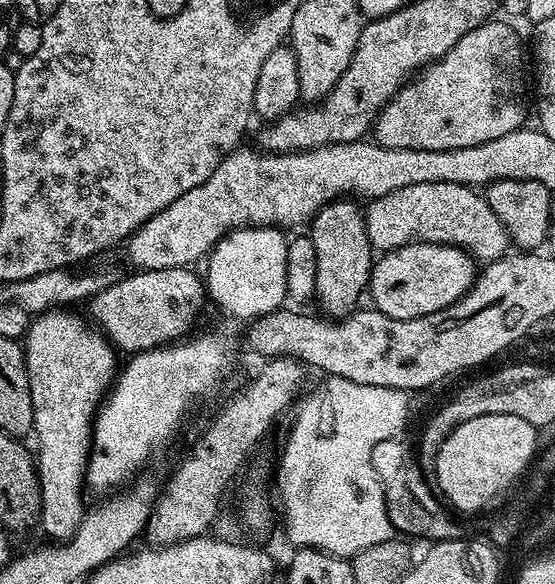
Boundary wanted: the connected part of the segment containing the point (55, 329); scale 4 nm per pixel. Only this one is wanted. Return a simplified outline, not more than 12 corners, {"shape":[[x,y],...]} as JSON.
{"shape":[[69,308],[23,339],[39,527],[85,519],[93,420],[119,373],[113,343]]}

